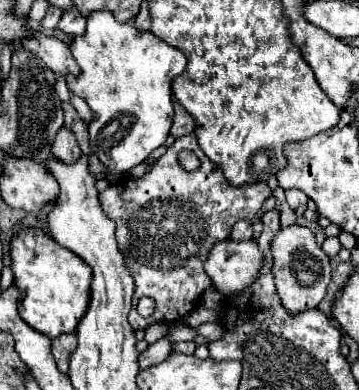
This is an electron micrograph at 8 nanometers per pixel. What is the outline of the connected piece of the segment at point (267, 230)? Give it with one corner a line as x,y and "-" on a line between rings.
272,209
272,211
264,213
262,223
264,223
264,231
258,237
258,243
260,243
262,253
270,253
270,243
272,243
274,235
280,231
280,213
278,213
278,209

